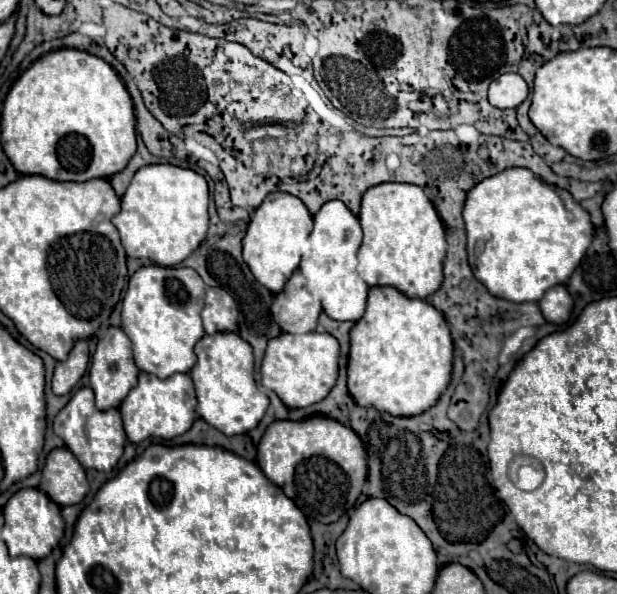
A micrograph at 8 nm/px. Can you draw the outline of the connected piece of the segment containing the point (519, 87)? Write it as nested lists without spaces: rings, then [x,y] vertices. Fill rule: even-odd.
[[[520,74],[498,76],[488,90],[488,102],[496,108],[518,108],[528,96],[528,84]]]

